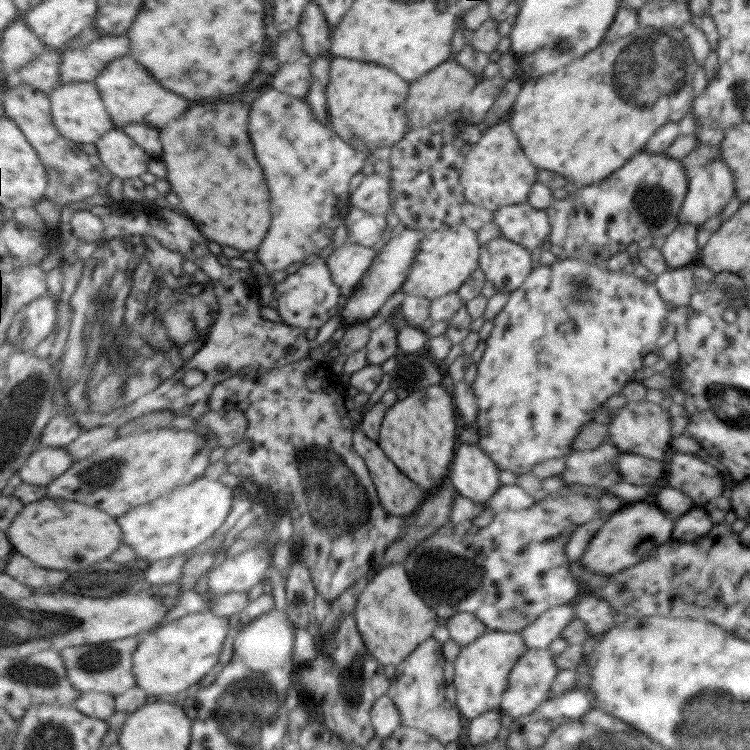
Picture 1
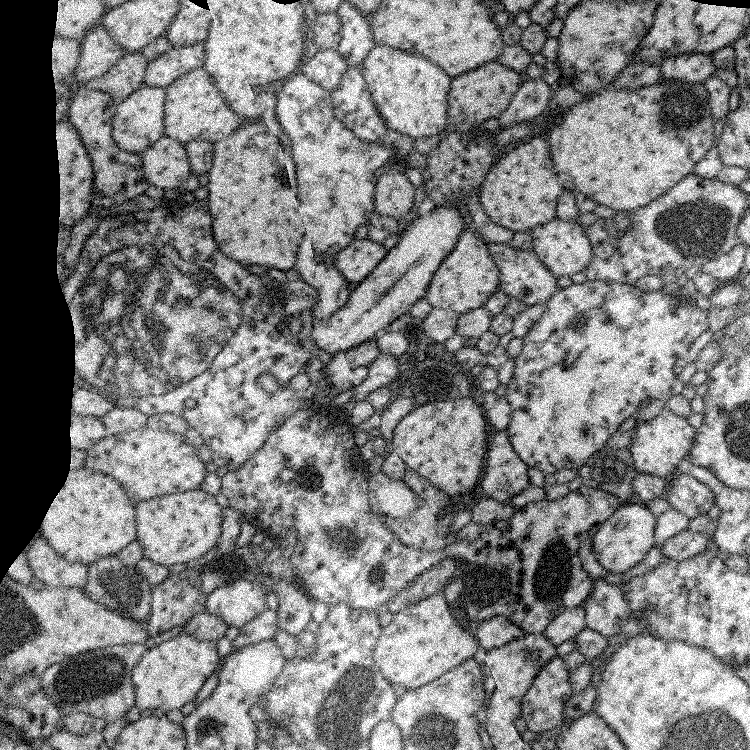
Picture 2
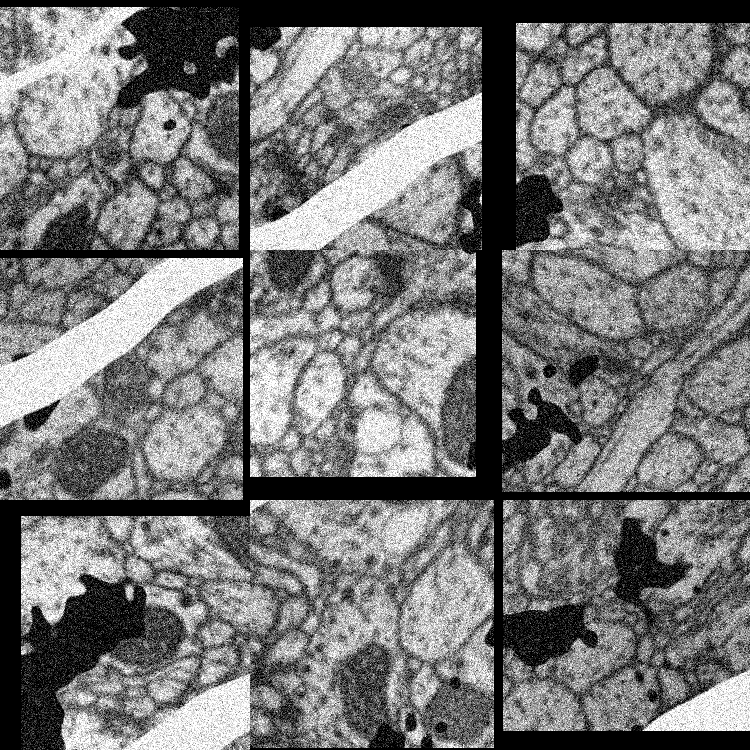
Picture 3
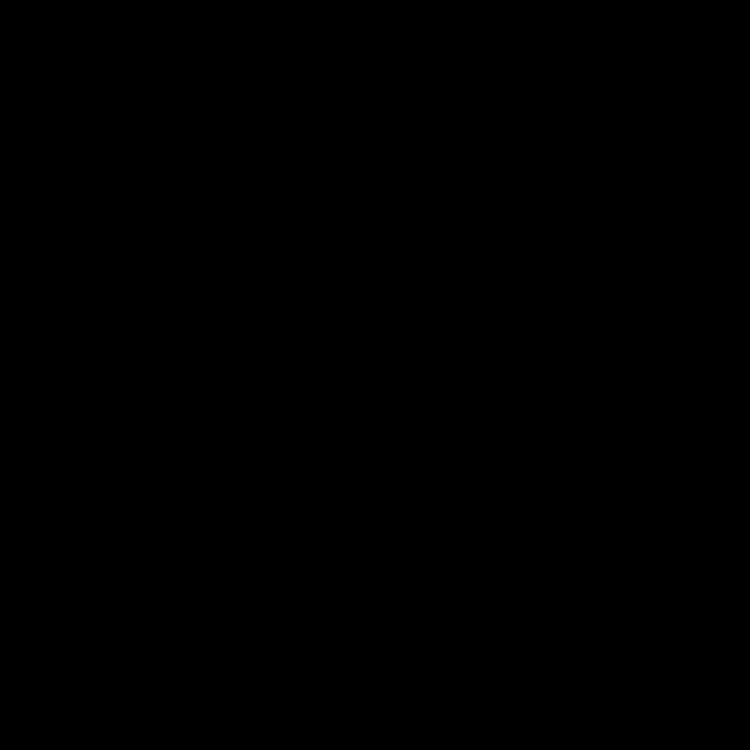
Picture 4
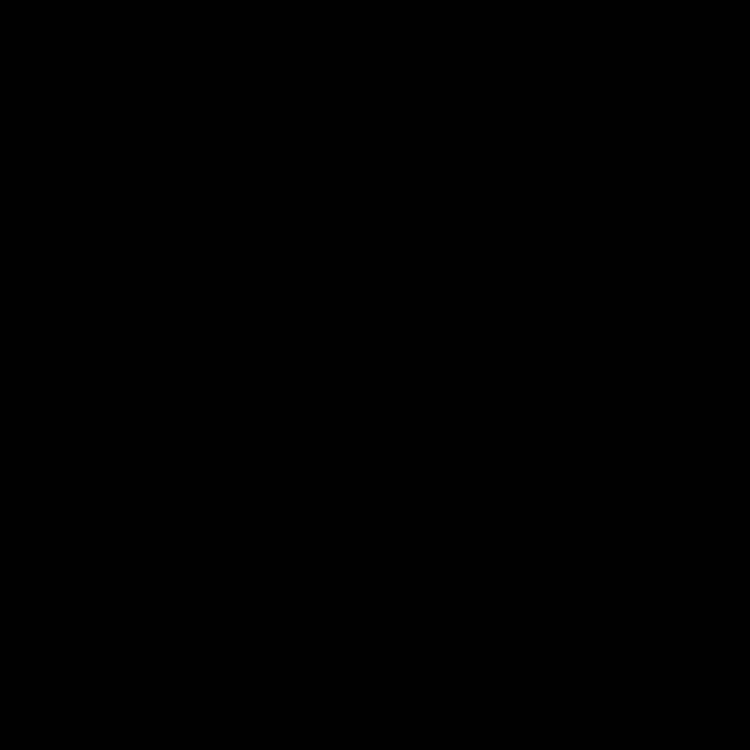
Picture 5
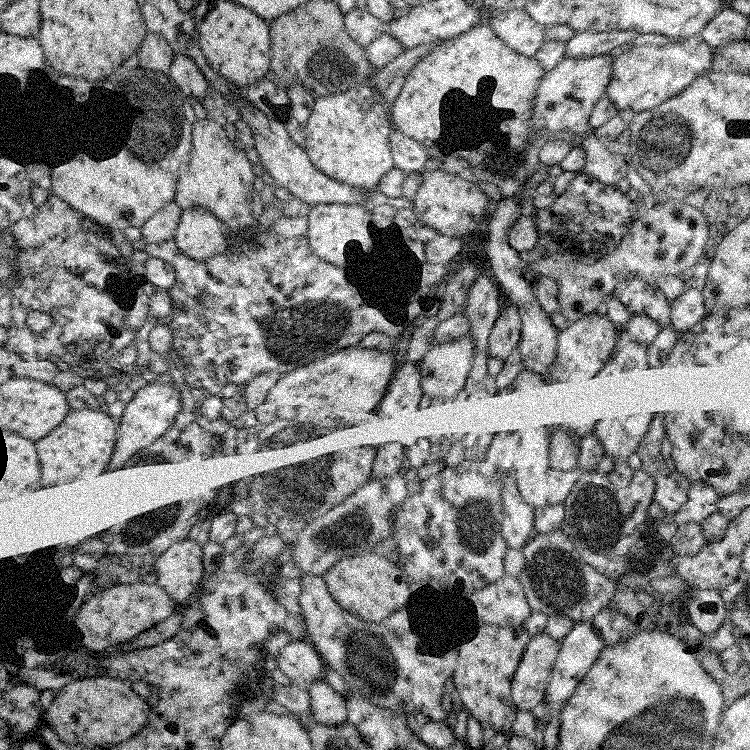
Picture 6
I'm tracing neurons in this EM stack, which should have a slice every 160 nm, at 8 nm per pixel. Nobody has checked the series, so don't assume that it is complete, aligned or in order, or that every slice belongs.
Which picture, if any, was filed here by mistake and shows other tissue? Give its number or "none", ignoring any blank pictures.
none

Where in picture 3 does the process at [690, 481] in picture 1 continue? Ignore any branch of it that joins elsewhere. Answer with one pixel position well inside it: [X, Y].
[192, 182]

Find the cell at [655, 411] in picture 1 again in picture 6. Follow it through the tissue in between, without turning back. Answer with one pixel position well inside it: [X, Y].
[583, 349]

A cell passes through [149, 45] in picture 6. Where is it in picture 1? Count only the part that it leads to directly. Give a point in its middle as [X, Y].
[295, 80]

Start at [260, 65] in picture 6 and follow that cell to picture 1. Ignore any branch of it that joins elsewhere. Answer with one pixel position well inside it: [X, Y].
[367, 103]

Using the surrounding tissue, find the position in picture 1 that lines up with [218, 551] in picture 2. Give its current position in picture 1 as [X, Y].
[220, 528]

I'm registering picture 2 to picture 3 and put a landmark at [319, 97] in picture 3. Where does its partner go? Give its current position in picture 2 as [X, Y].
[379, 340]

